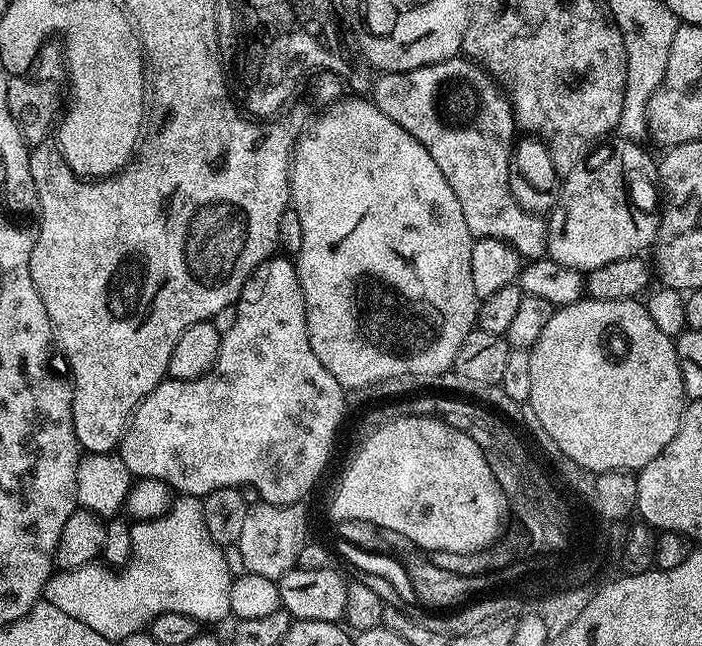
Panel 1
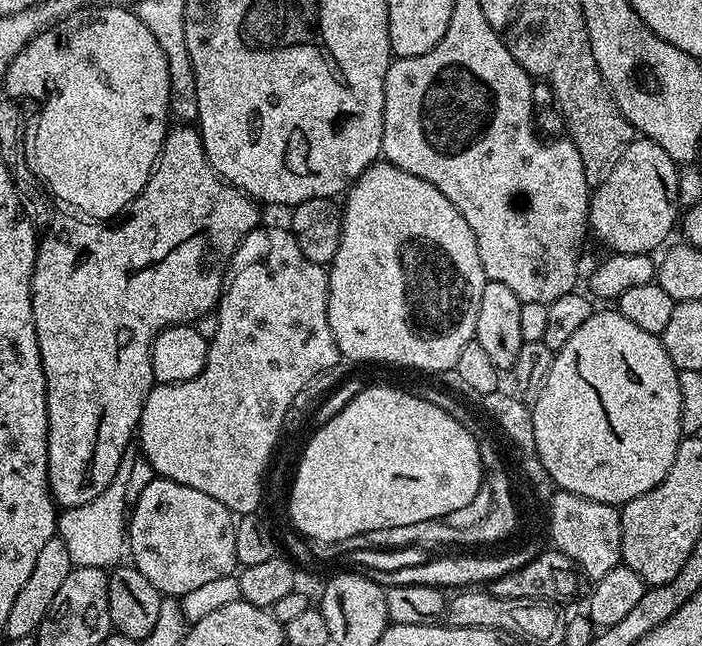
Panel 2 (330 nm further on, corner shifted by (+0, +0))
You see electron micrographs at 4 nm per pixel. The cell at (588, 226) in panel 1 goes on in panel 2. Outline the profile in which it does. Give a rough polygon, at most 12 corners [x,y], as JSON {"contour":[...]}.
{"contour":[[637,138],[591,193],[613,253],[655,253],[677,227],[678,166]]}

